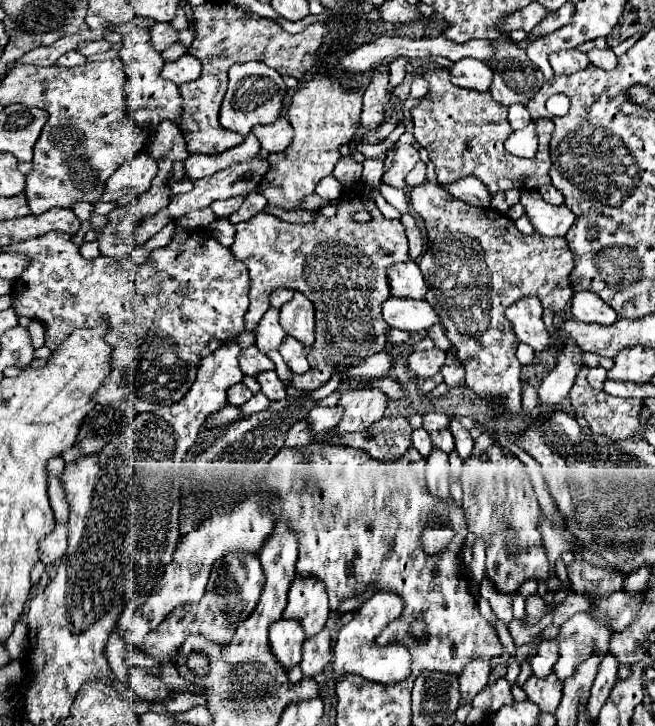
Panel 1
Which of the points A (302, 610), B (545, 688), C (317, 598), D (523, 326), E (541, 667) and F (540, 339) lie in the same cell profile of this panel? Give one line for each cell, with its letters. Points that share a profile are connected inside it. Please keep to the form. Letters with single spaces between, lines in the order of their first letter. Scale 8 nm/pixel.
A C
B
D F
E

